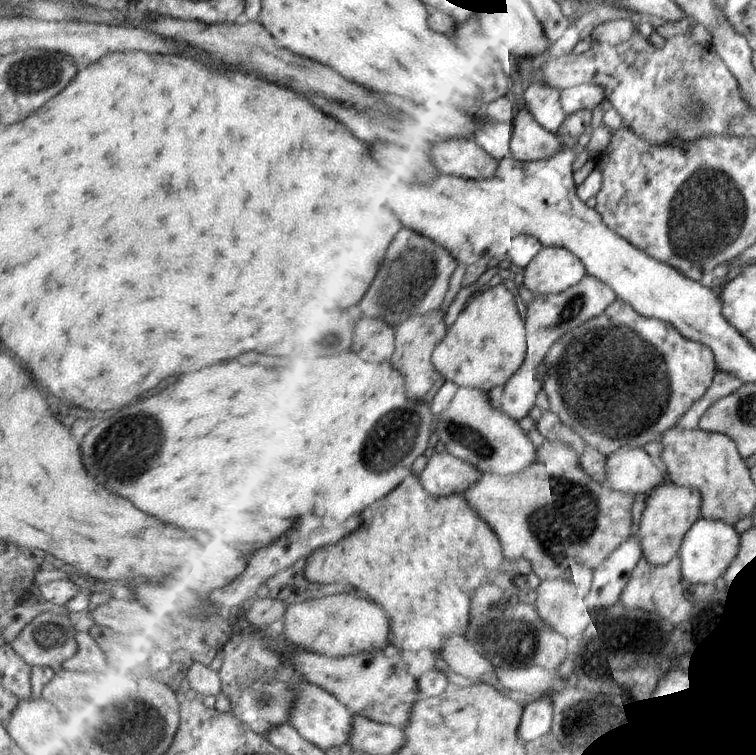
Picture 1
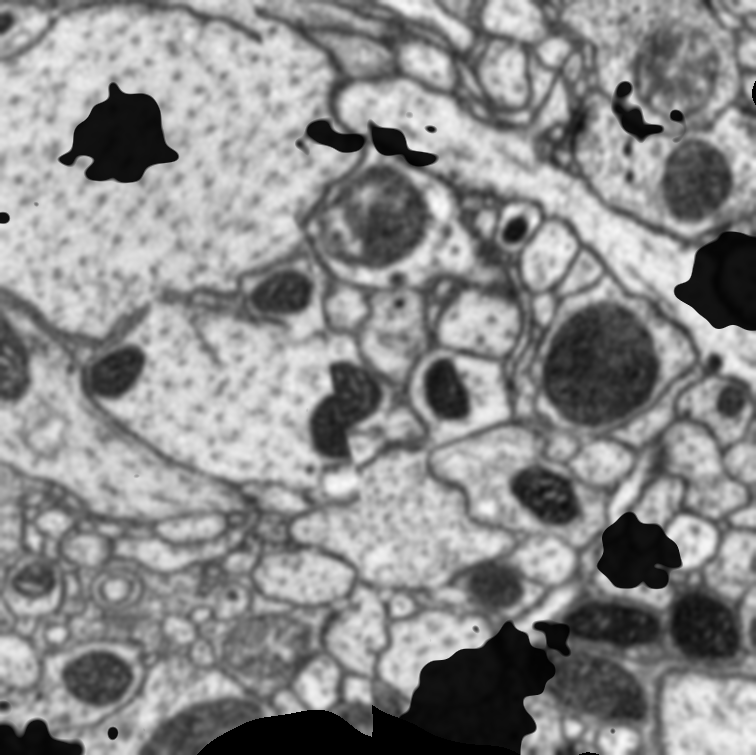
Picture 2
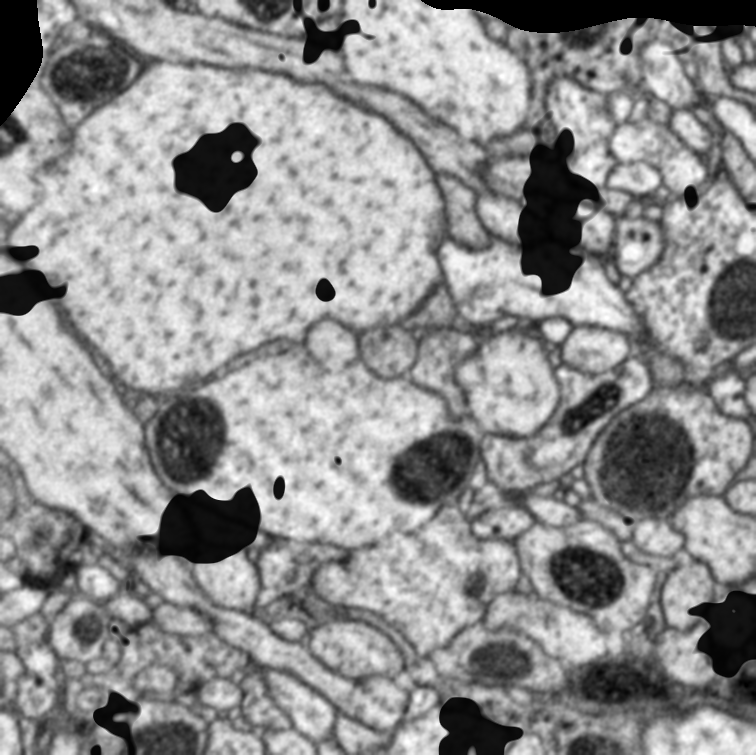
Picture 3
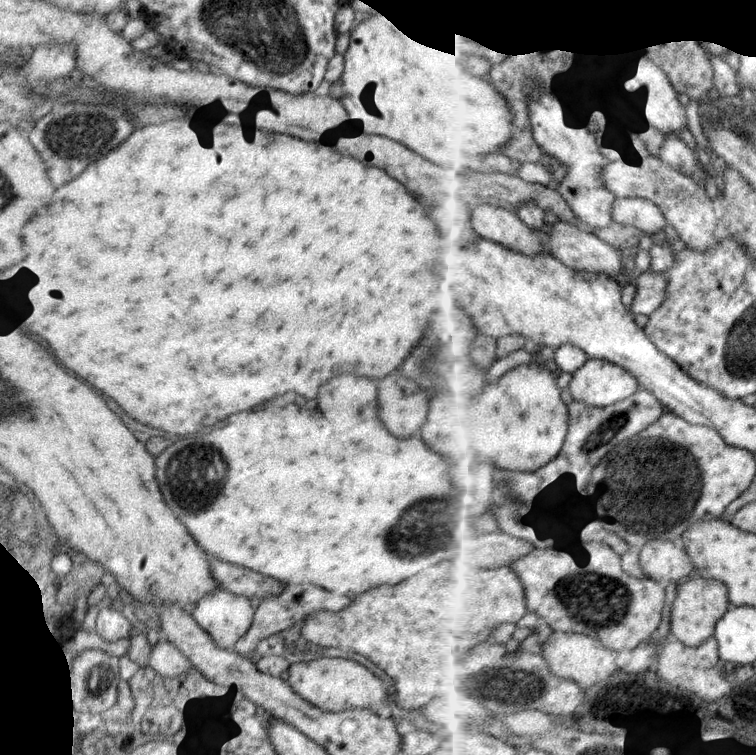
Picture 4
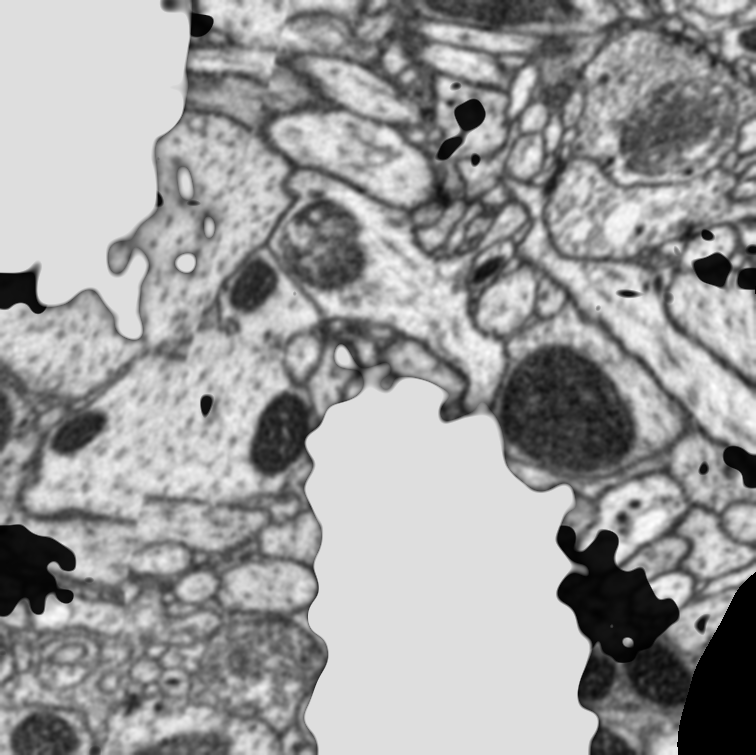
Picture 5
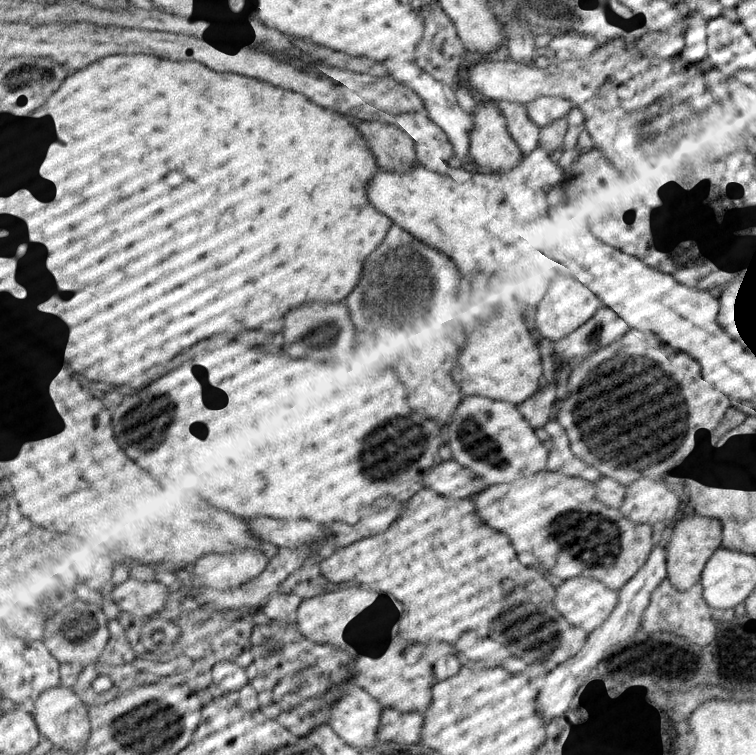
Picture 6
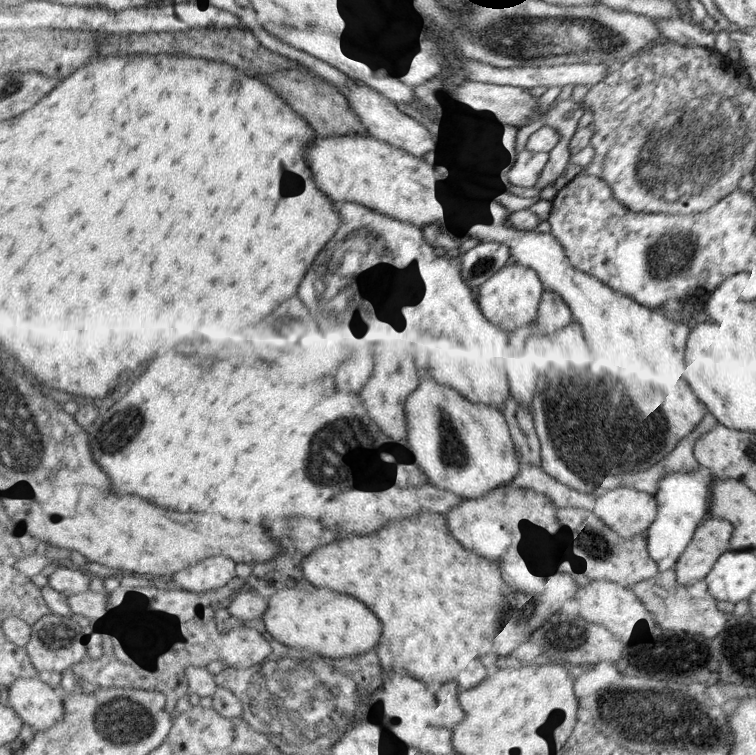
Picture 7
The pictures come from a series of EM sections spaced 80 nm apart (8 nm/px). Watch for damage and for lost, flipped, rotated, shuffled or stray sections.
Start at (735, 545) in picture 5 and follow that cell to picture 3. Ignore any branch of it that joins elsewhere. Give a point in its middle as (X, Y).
(729, 543)

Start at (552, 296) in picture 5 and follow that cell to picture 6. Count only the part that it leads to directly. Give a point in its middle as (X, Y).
(605, 328)

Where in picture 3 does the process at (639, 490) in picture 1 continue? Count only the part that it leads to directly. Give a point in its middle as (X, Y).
(653, 535)

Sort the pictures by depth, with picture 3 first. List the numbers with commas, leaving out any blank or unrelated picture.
3, 4, 1, 6, 2, 7, 5

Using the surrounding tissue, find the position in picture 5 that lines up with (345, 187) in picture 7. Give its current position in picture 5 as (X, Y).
(326, 166)

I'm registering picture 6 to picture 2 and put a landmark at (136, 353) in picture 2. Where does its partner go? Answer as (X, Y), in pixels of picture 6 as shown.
(165, 399)

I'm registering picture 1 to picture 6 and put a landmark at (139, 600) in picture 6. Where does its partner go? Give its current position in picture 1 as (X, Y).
(108, 615)

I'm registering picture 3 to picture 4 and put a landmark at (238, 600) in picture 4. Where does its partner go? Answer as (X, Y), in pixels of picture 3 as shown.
(243, 561)

